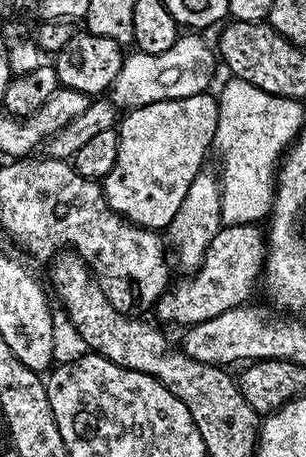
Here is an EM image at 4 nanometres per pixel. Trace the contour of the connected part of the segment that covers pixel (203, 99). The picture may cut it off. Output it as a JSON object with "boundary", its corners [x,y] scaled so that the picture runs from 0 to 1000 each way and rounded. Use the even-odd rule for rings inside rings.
{"boundary":[[[683,201],[614,208],[601,217],[549,217],[523,225],[484,225],[454,239],[428,239],[395,258],[386,284],[386,328],[366,374],[330,398],[333,420],[369,466],[464,501],[539,503],[562,488],[627,392],[663,376],[673,333],[690,333],[696,298],[706,295],[712,225]]]}

